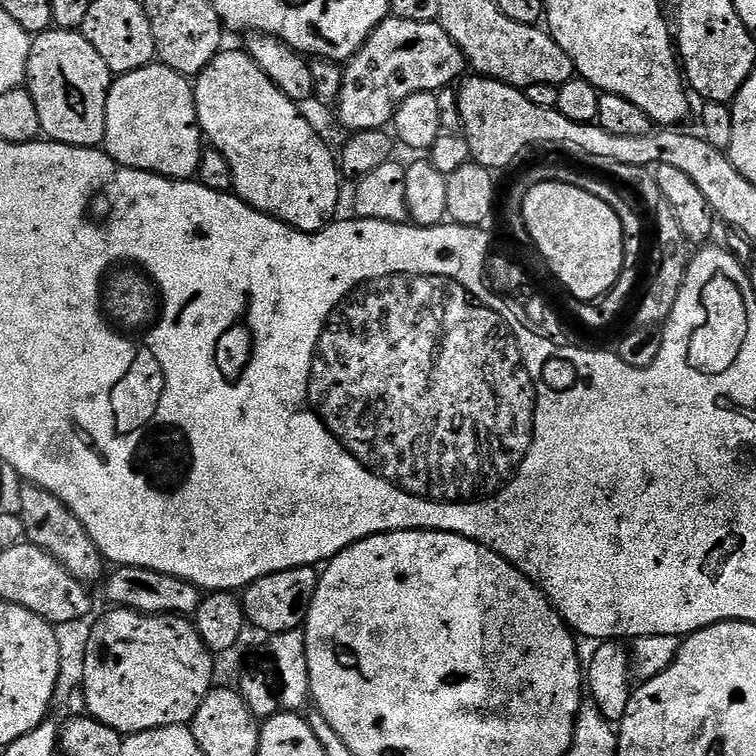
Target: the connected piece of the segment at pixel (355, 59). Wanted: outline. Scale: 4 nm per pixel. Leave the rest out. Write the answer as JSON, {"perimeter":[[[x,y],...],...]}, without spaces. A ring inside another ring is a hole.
{"perimeter":[[[389,18],[373,30],[368,41],[353,54],[351,60],[343,65],[343,70],[342,90],[334,111],[340,115],[341,122],[348,127],[347,131],[353,133],[375,128],[387,129],[398,106],[402,106],[402,102],[406,102],[410,94],[439,93],[455,85],[465,75],[466,61],[462,50],[458,50],[458,46],[450,38],[450,34],[446,34],[446,30],[440,23],[410,22]]]}

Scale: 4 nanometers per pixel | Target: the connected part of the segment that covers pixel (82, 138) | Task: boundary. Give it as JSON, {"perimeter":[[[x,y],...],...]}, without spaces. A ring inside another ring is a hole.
{"perimeter":[[[49,30],[32,41],[26,87],[38,106],[41,133],[49,141],[75,148],[103,145],[106,130],[106,98],[114,74],[102,62],[102,54],[86,42],[80,30]]]}

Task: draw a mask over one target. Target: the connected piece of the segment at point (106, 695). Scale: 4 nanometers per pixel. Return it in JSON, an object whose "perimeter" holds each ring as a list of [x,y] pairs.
{"perimeter":[[[113,607],[112,612],[108,612],[96,624],[96,629],[88,636],[88,649],[84,652],[84,700],[88,703],[87,715],[92,719],[110,726],[114,731],[121,734],[131,734],[134,732],[145,732],[146,730],[158,730],[166,726],[191,725],[192,719],[198,714],[198,706],[206,698],[206,694],[212,691],[214,681],[212,675],[216,672],[214,653],[204,645],[202,638],[198,634],[195,623],[191,619],[183,616],[150,616],[147,612],[132,612],[128,608]]]}

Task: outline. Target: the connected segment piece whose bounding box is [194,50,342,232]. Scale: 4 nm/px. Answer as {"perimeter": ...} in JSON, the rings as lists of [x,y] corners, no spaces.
{"perimeter":[[[222,50],[200,75],[195,77],[196,113],[205,141],[217,148],[230,162],[232,187],[235,195],[246,201],[251,208],[265,212],[300,232],[321,232],[333,223],[340,204],[340,180],[342,173],[337,157],[328,149],[328,144],[316,133],[316,128],[300,113],[301,105],[291,100],[257,64],[247,51]]]}

